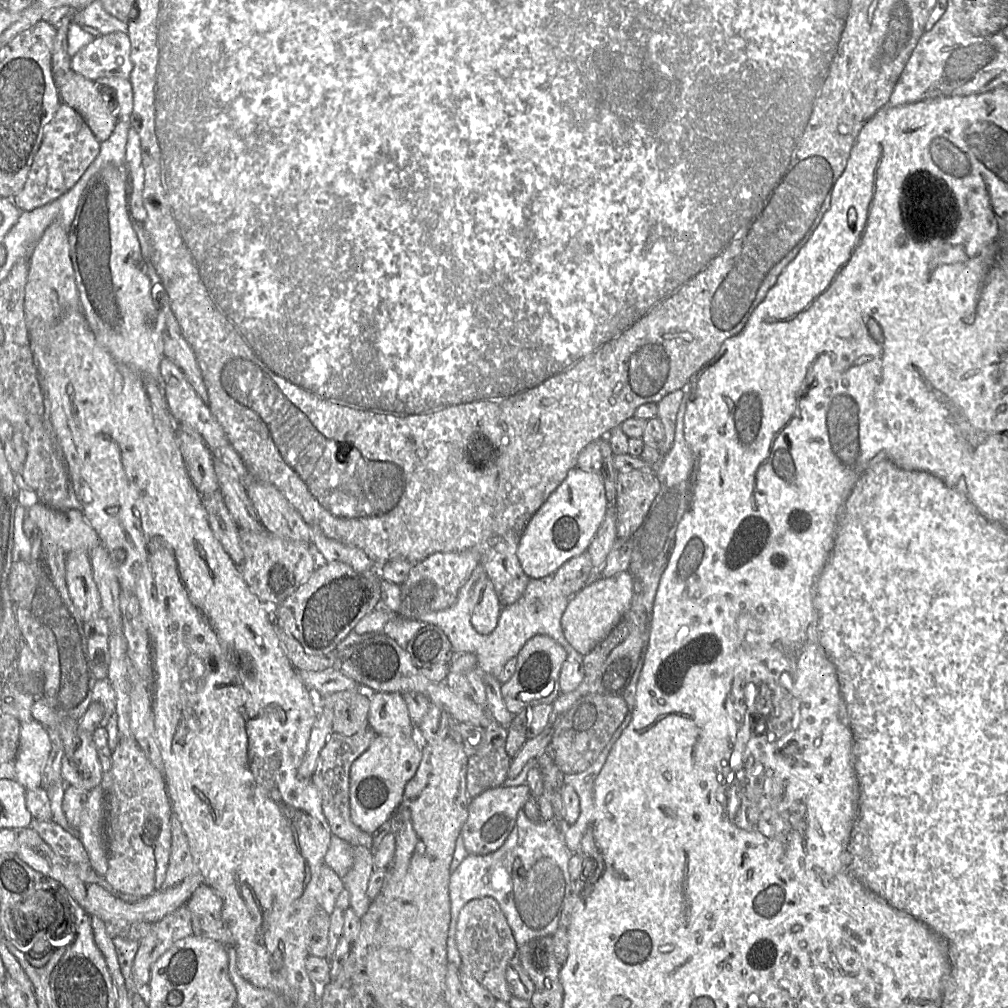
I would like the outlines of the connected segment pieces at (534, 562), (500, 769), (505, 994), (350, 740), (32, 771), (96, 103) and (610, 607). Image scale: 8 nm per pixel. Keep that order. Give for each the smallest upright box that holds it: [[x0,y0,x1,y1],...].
[[517,469,608,579],[466,721,512,798],[455,896,518,1002],[311,725,377,848],[14,721,51,790],[54,69,118,143],[561,571,634,656]]

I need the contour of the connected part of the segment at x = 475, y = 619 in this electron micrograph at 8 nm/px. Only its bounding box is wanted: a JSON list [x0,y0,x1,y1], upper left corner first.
[471,578,503,635]

